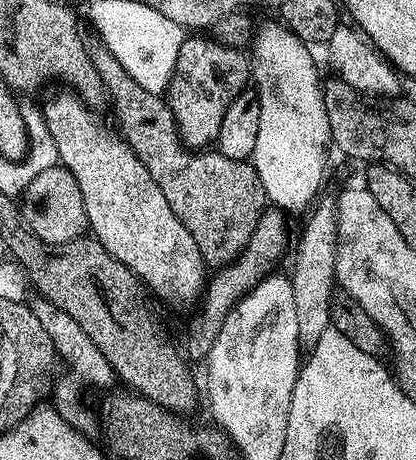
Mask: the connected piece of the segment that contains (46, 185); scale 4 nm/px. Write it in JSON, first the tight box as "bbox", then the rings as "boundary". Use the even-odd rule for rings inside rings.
{"bbox":[18,165,88,247],"boundary":[[[61,165],[48,168],[31,180],[19,199],[18,214],[26,229],[48,247],[73,242],[88,230],[88,217],[82,204],[82,192],[78,192],[78,180],[74,180],[72,173]]]}

